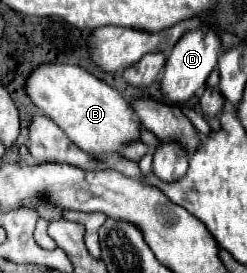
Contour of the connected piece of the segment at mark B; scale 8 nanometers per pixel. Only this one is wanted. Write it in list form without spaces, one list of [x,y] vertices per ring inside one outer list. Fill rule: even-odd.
[[[58,62],[38,64],[26,78],[24,92],[44,116],[54,120],[66,136],[88,154],[118,152],[122,144],[140,138],[140,124],[122,94],[82,66]]]

